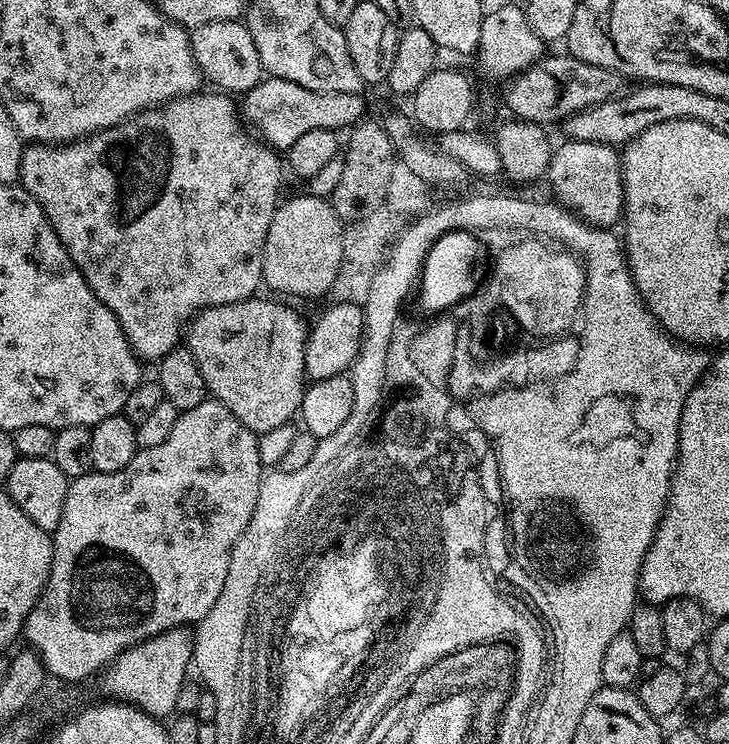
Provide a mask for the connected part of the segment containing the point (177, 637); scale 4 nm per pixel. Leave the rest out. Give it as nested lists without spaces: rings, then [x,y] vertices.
[[[187,627],[172,628],[127,648],[104,669],[99,677],[100,688],[105,697],[122,704],[132,704],[146,714],[157,718],[168,718],[176,712],[178,690],[186,683],[192,658],[193,633]]]

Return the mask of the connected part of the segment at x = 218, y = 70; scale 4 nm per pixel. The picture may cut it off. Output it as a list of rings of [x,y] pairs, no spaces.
[[[240,20],[206,22],[191,29],[190,37],[193,56],[200,67],[201,77],[207,83],[208,80],[212,83],[209,85],[228,94],[243,94],[260,83],[262,69],[258,58],[258,46],[254,46],[254,38],[250,38],[247,23]]]

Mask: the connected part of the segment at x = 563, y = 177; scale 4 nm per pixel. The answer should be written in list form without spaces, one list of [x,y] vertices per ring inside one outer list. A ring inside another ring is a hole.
[[[565,139],[564,144],[555,145],[546,184],[561,200],[569,212],[579,216],[583,223],[592,228],[615,229],[624,214],[624,175],[620,169],[621,153],[611,144],[578,142]]]

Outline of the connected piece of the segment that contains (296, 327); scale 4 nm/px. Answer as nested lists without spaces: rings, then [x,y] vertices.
[[[239,300],[213,308],[203,308],[192,317],[186,329],[186,346],[202,370],[209,393],[242,422],[251,432],[262,433],[274,430],[274,426],[289,423],[299,413],[306,387],[306,342],[309,325],[291,308],[291,303],[276,300]]]

